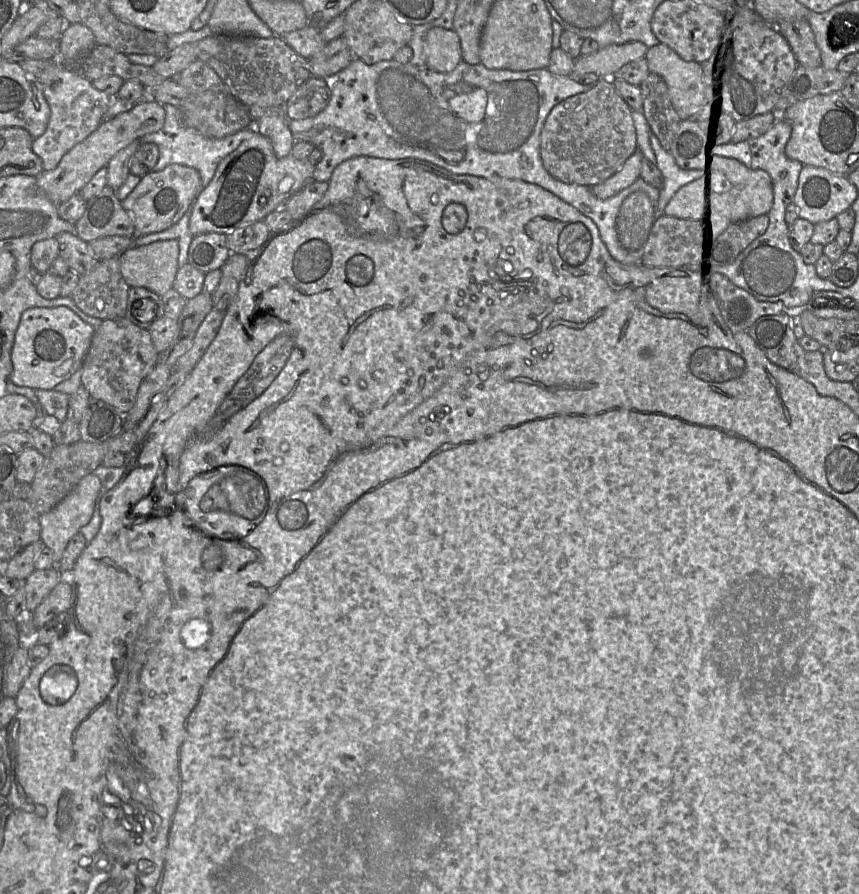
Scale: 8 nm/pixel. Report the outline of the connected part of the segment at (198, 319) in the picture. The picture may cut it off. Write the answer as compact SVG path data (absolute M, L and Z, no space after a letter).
M202 291L187 300L177 320L177 336L168 349L159 353L157 363L175 367L178 359L191 347L197 330L212 309L212 295L207 292Z

